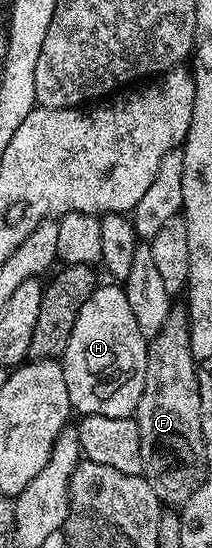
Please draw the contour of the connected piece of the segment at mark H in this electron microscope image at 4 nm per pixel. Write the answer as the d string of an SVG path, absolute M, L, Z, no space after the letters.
M118 284L95 286L92 296L84 300L76 324L72 324L72 336L68 348L62 353L61 364L64 372L64 384L68 384L70 405L79 415L120 416L129 418L137 411L140 396L144 392L146 379L146 347L148 340L143 337L136 320L132 317L132 308L128 305L125 289Z

